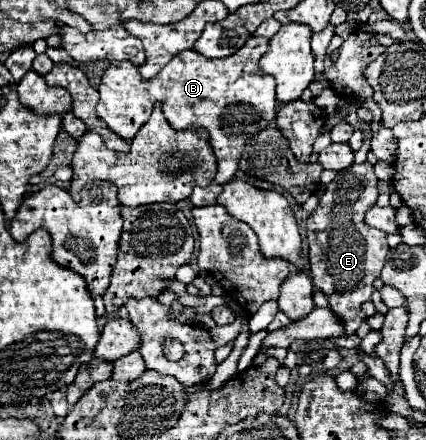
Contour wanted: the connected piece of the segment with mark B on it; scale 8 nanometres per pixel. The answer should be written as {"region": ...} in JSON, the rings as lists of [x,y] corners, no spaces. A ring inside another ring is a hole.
{"region":[[[258,41],[256,47],[236,51],[224,59],[206,59],[192,49],[186,49],[182,51],[182,57],[172,57],[166,67],[148,81],[140,79],[140,73],[130,61],[114,61],[102,75],[96,113],[116,135],[132,139],[140,125],[148,121],[154,103],[160,101],[164,117],[174,129],[206,129],[210,133],[210,147],[218,161],[214,181],[220,185],[228,183],[238,169],[246,141],[266,129],[276,115],[276,81],[274,77],[260,73],[258,65],[266,49],[268,43]]]}

